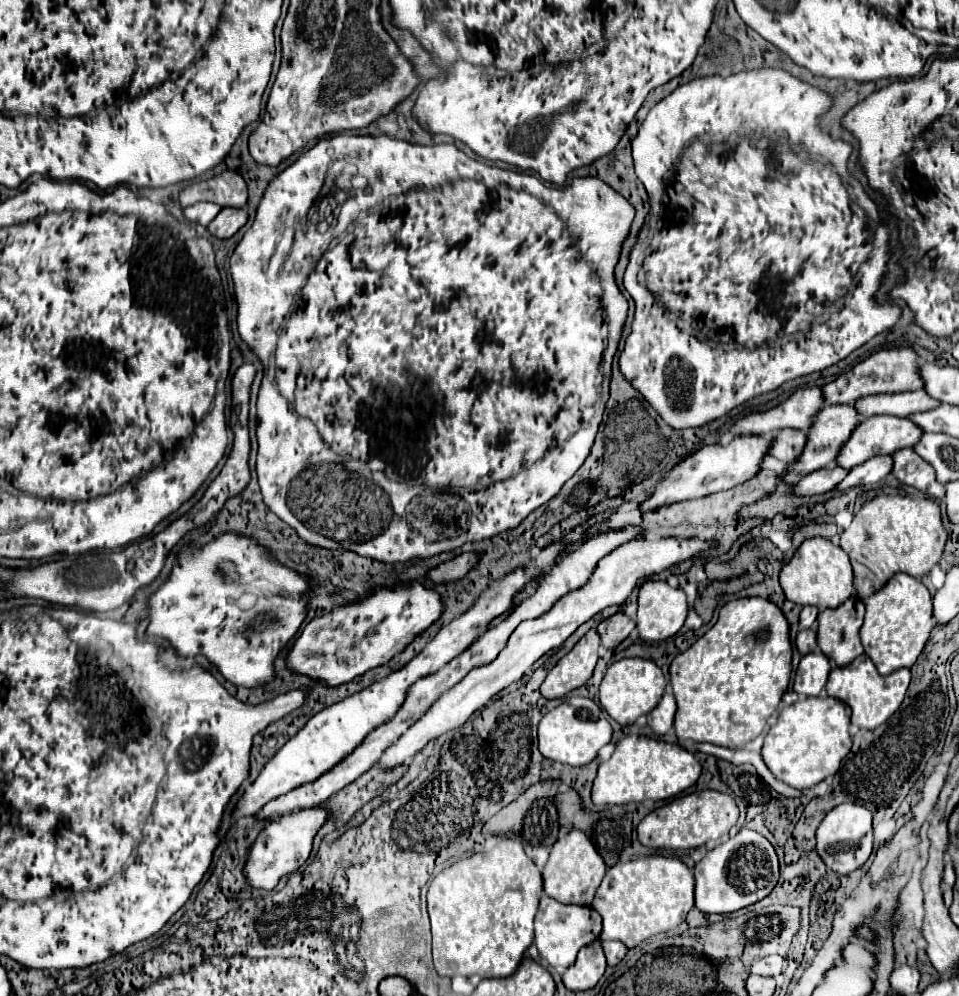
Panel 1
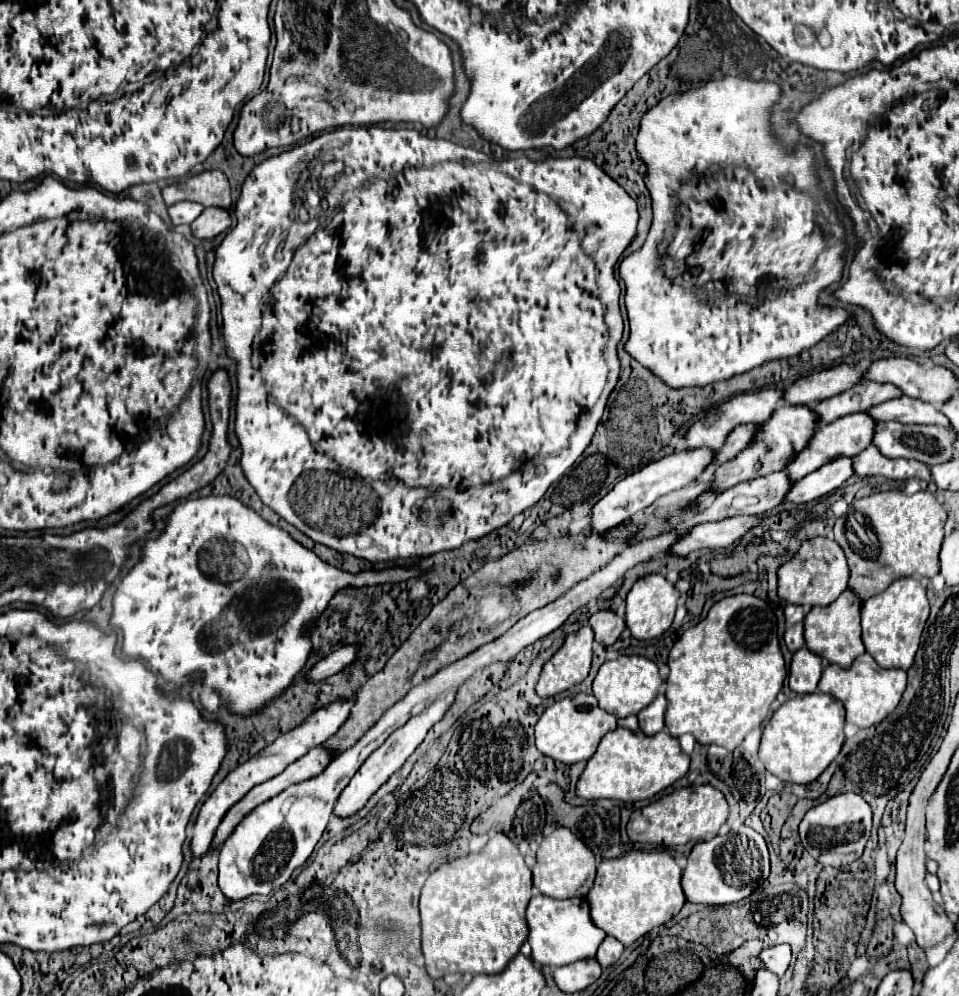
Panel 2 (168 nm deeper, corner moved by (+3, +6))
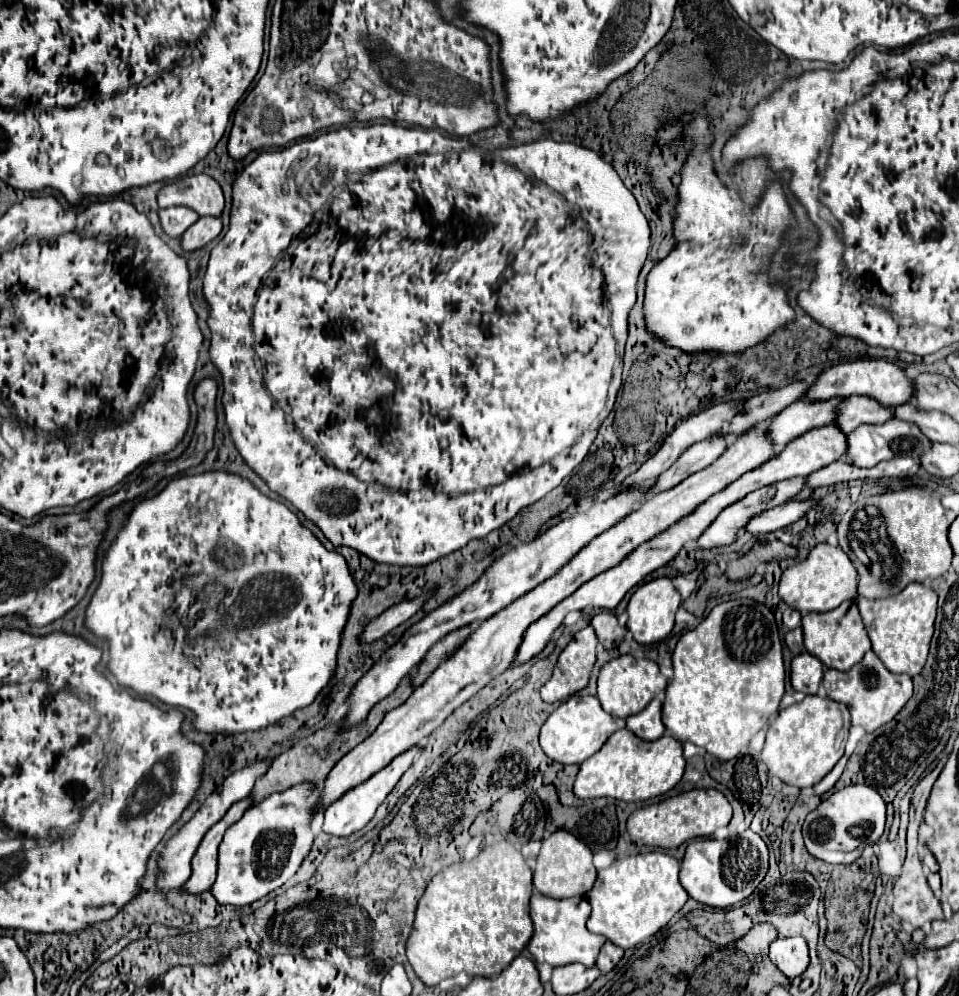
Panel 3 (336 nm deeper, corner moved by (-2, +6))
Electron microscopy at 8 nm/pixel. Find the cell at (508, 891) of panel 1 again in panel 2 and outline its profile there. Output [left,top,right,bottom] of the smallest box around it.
[420,833,532,979]

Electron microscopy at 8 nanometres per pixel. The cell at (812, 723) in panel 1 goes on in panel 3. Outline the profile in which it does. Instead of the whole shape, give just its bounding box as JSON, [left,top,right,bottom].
[763,695,847,787]

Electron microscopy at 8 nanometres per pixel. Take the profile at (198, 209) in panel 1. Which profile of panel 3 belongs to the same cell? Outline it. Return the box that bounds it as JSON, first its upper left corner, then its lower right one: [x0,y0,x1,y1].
[159,207,199,237]

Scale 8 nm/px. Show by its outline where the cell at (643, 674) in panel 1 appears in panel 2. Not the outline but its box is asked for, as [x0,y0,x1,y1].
[594,655,662,717]

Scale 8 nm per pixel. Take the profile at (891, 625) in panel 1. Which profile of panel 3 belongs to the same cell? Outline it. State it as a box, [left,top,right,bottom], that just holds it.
[855,583,937,677]

